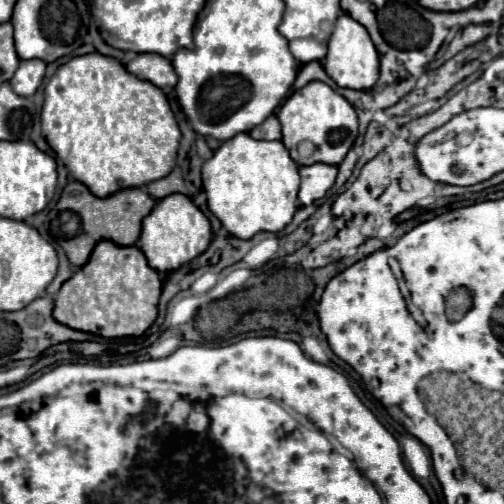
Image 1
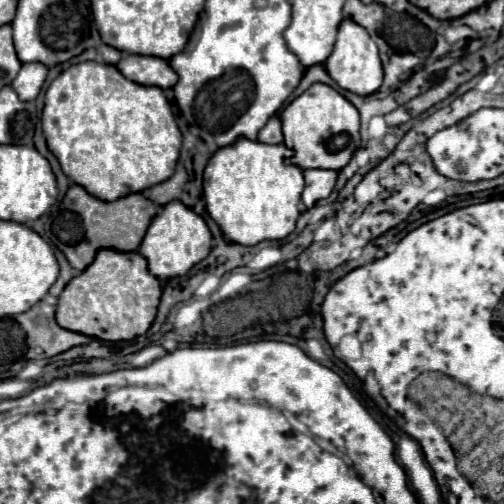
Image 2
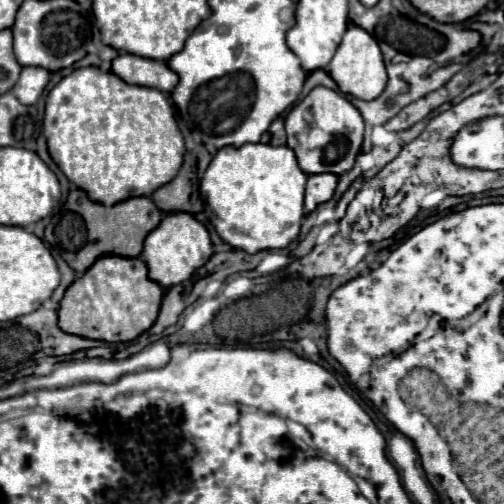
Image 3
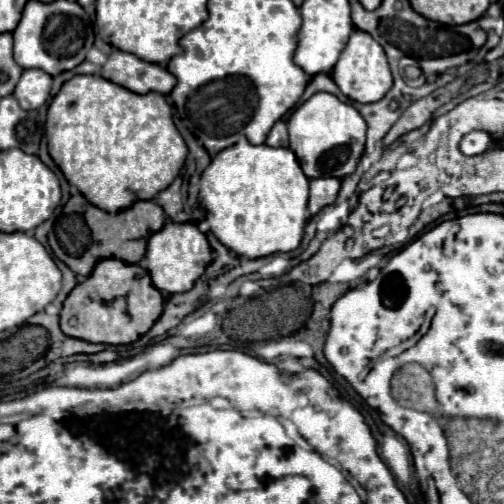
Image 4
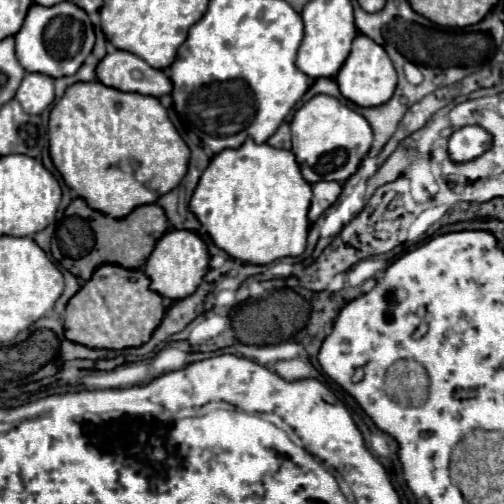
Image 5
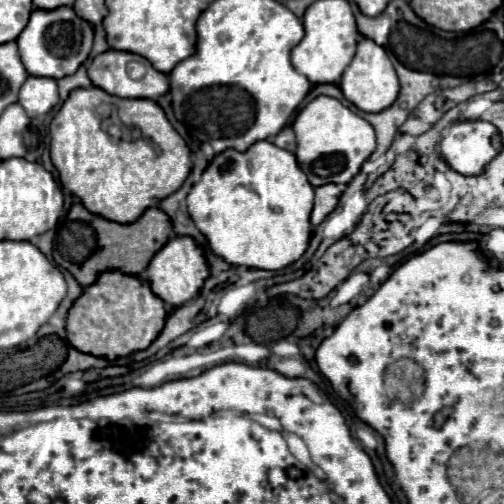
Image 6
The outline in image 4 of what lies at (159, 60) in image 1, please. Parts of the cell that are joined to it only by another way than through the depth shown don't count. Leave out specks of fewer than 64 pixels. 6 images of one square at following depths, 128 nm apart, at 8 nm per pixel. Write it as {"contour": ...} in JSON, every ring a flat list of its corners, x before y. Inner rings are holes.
{"contour":[[114,50,110,54,102,68,102,76,136,94,168,94,176,84,176,76,172,76,166,66,144,62,138,56,122,50]]}

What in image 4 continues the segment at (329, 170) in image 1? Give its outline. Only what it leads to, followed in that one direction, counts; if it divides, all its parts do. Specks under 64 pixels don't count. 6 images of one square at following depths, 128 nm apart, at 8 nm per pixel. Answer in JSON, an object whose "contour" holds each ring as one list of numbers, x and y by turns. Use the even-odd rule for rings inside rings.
{"contour":[[338,178,310,180,310,200,308,200,310,214,316,214,324,206,332,204,338,196,338,190,340,190,340,180]]}

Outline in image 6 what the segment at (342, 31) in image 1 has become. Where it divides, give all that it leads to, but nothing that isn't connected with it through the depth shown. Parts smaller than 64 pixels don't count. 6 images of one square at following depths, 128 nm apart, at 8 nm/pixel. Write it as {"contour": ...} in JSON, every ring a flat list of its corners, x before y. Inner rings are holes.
{"contour":[[362,38,358,42,356,56,352,58,352,62,348,64,348,68,344,70,344,74,340,78,340,88,346,96,346,100,350,100,356,108,360,108,364,112,380,112,380,110,388,108,398,96,398,76,396,76,396,70,392,66,386,50,380,48,374,40]]}

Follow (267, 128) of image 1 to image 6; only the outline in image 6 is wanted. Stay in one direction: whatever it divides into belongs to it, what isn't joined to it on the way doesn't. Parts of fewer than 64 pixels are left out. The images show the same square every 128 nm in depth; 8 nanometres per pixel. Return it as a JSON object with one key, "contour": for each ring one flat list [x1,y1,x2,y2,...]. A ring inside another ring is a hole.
{"contour":[[284,126,274,138,272,142,278,146,278,148,284,148,288,152,294,152,296,150,296,138,294,138,294,130,290,126]]}

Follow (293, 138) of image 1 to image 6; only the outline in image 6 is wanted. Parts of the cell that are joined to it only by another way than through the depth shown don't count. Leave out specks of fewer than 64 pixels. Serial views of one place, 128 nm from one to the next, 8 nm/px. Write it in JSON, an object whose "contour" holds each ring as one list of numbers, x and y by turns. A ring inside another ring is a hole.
{"contour":[[318,96,310,104,306,104,296,114,292,126,298,142,296,160,314,188,328,182,348,184,358,174,362,162,376,148,374,128,364,118,360,118,350,108,342,106,336,98,330,96]]}

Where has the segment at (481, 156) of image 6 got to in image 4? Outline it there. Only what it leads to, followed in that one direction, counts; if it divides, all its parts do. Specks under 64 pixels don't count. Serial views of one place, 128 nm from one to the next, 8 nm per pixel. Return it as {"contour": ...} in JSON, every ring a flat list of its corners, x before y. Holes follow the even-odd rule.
{"contour":[[474,130,462,138,460,152,464,156,478,156,478,154,484,154,490,148,490,144,492,144,492,136,488,136,488,132]]}

